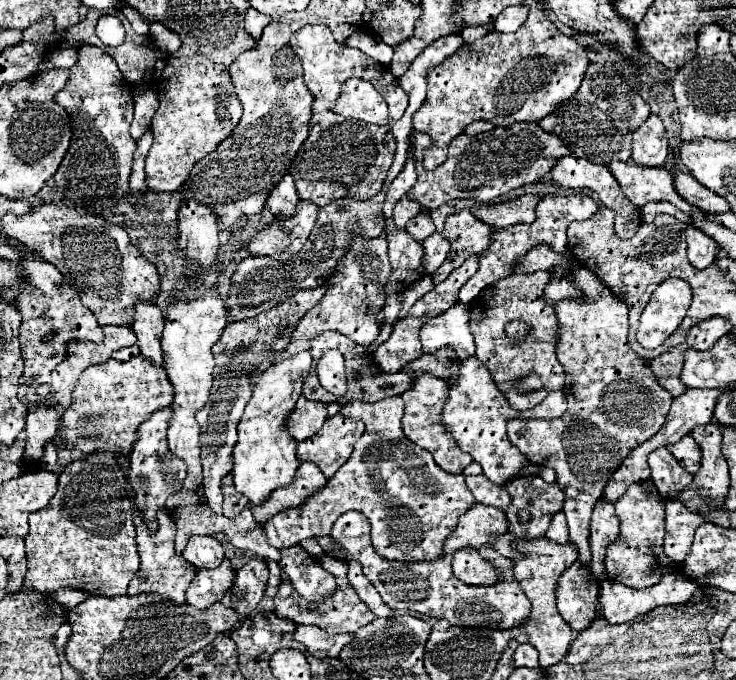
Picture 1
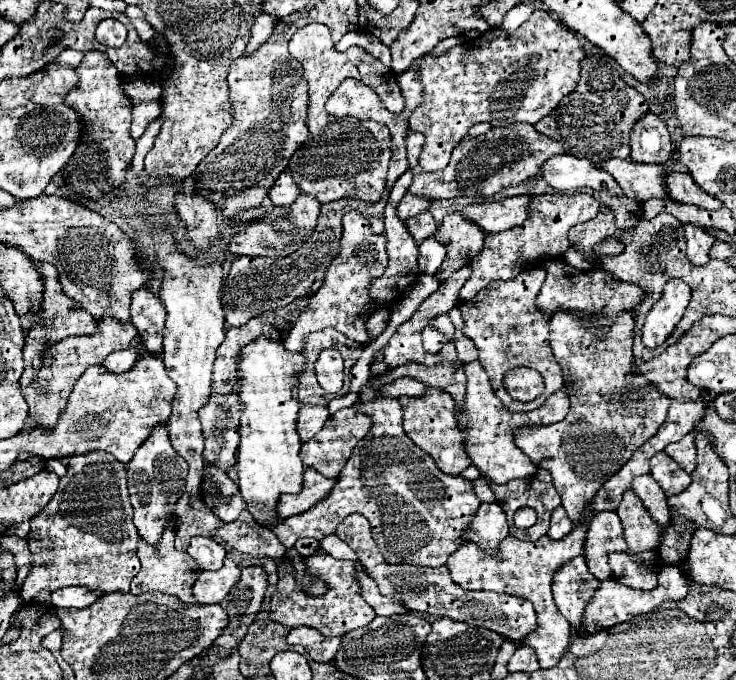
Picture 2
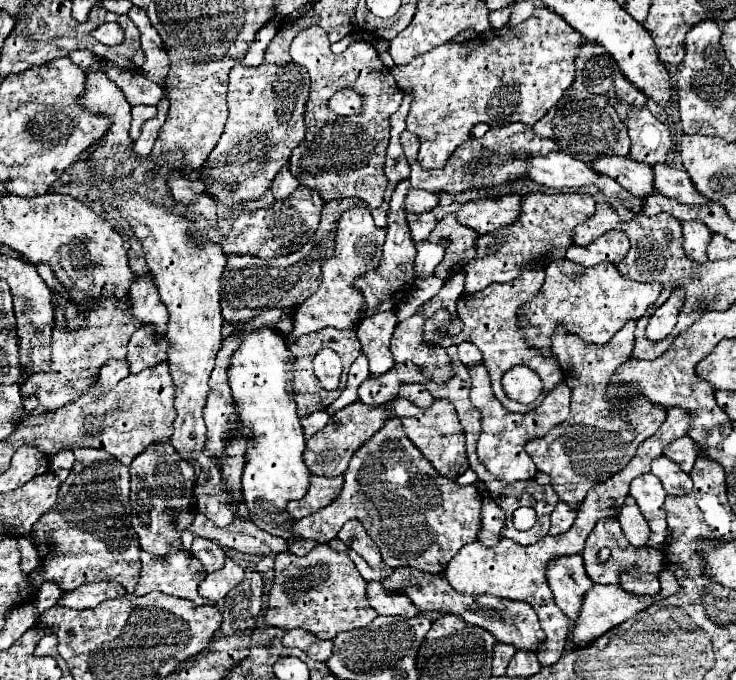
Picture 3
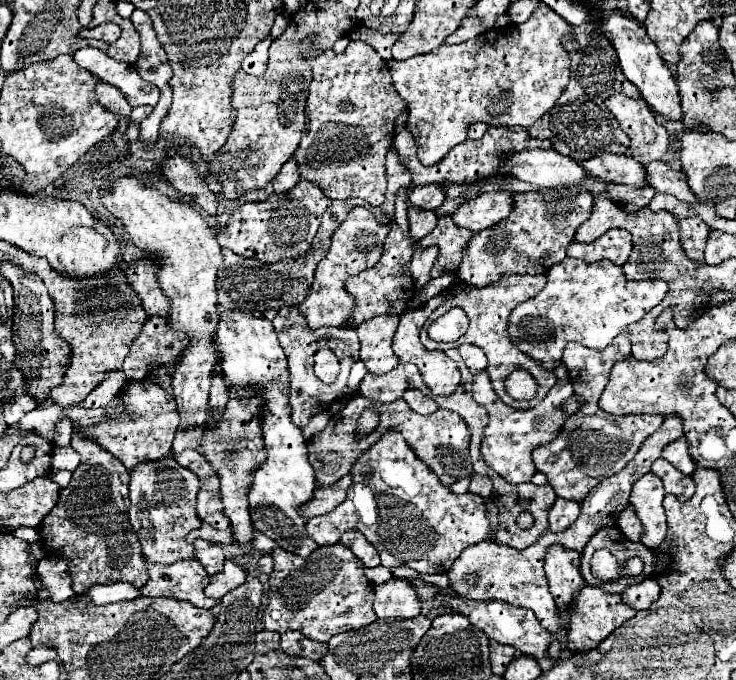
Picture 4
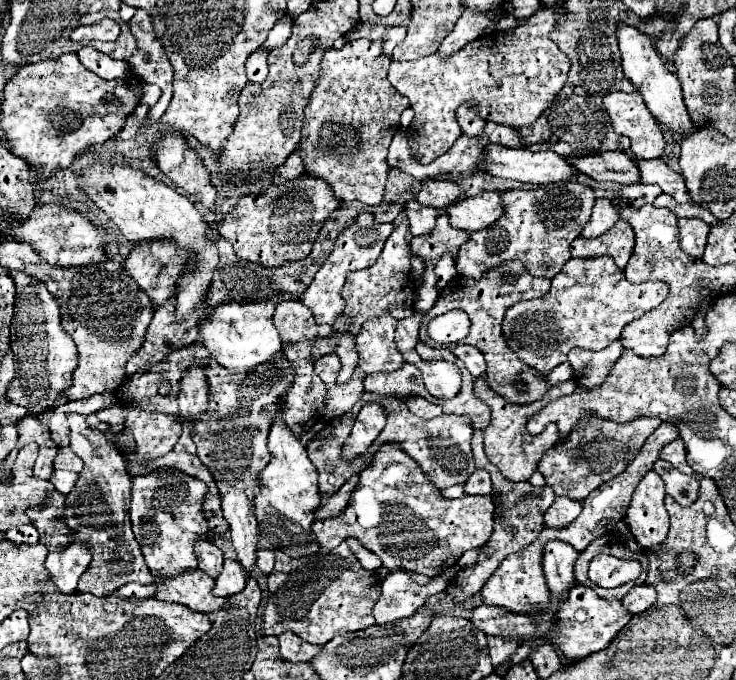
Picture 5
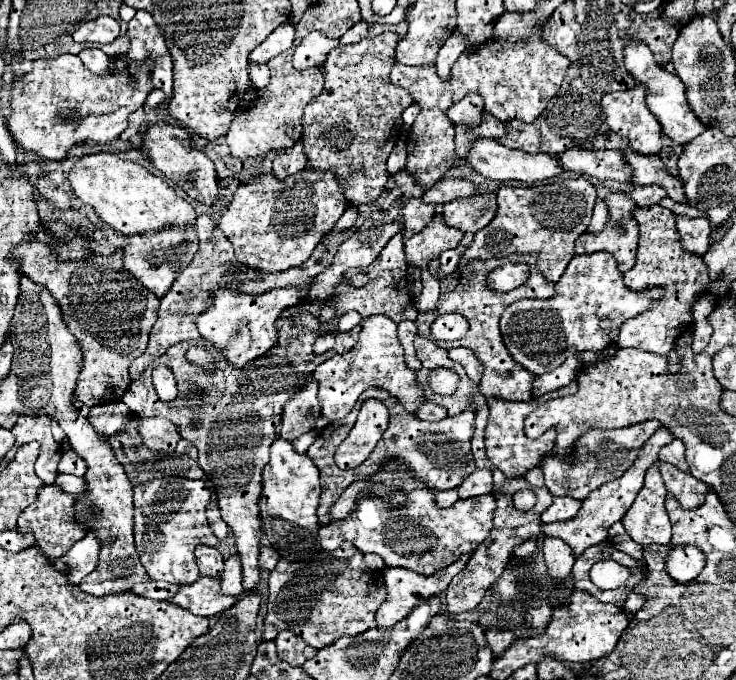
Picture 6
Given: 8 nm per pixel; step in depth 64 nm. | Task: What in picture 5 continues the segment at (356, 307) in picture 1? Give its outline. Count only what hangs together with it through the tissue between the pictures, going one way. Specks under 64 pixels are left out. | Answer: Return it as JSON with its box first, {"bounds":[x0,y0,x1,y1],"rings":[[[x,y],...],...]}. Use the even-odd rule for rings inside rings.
{"bounds":[300,212,394,326],"rings":[[[362,212],[354,220],[354,224],[338,236],[338,242],[334,244],[332,254],[326,258],[324,266],[318,270],[316,278],[312,280],[312,284],[308,286],[308,290],[300,298],[300,302],[312,310],[318,324],[330,324],[332,326],[336,322],[336,318],[340,316],[340,312],[344,308],[344,300],[340,298],[340,290],[346,282],[346,274],[352,270],[370,268],[376,262],[376,258],[380,256],[382,246],[388,240],[388,236],[392,234],[392,230],[394,230],[394,224],[380,224],[374,220],[372,214]]]}

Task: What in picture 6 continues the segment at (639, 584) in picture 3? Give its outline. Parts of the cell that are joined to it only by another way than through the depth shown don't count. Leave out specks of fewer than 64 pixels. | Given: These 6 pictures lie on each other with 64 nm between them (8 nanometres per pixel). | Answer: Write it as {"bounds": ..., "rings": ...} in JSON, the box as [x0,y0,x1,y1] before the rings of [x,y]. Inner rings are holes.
{"bounds":[624,592,646,614],"rings":[[[632,592],[632,594],[628,596],[626,604],[624,604],[624,610],[626,610],[626,612],[632,612],[632,614],[636,614],[636,612],[638,612],[638,610],[644,606],[644,602],[646,602],[646,598],[642,598],[640,594]]]}

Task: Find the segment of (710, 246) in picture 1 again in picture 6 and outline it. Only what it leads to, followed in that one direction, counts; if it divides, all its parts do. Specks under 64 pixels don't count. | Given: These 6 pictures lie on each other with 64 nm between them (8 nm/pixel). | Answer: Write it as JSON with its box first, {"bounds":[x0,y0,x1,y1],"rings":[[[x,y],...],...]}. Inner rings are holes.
{"bounds":[676,216,710,256],"rings":[[[676,216],[676,228],[680,232],[682,246],[688,252],[694,252],[698,256],[706,254],[706,246],[710,246],[710,222],[708,218],[688,218],[688,216]]]}

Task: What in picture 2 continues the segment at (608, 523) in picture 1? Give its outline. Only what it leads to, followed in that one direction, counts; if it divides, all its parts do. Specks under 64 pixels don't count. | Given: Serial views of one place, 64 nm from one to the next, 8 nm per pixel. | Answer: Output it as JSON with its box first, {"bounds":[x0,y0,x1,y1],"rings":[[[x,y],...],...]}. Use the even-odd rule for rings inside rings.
{"bounds":[584,512,626,582],"rings":[[[598,512],[586,536],[584,558],[590,574],[600,582],[612,578],[612,570],[608,566],[610,552],[626,552],[622,524],[616,512]]]}

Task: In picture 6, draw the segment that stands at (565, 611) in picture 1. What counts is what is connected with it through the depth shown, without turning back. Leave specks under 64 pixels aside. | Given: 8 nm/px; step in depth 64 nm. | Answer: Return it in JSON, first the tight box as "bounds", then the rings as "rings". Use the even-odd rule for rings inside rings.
{"bounds":[542,538,574,582],"rings":[[[544,538],[542,540],[542,552],[544,552],[544,560],[546,560],[546,568],[548,568],[548,576],[554,582],[562,582],[564,578],[570,576],[572,572],[572,564],[574,564],[574,554],[572,548],[558,538]]]}

